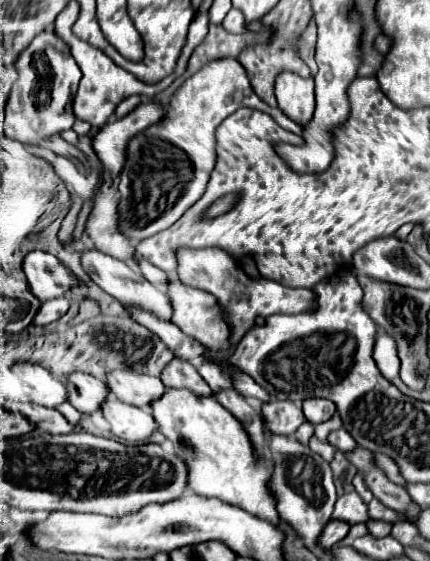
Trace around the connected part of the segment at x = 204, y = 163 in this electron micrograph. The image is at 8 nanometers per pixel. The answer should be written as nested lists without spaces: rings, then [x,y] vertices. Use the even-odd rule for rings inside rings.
[[[236,59],[210,61],[178,87],[164,117],[142,133],[140,149],[132,151],[132,161],[126,161],[126,167],[120,173],[118,229],[126,237],[142,241],[168,229],[200,199],[216,163],[214,131],[240,107],[270,113],[270,117],[286,131],[298,135],[304,131],[302,123],[292,121],[280,109],[272,109],[252,91],[246,71]]]

